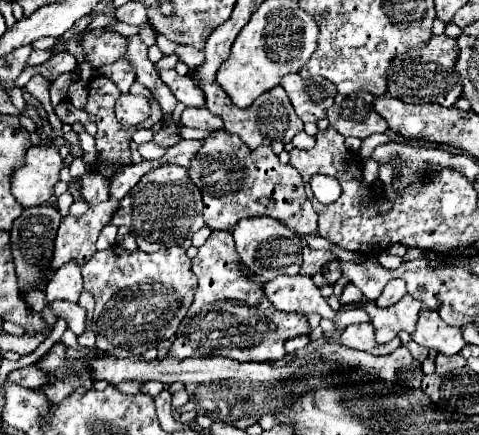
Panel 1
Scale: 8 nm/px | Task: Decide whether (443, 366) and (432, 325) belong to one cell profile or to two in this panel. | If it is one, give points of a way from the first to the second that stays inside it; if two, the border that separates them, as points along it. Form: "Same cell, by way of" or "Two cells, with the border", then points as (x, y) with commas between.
Two cells, with the border (438, 353), (445, 354), (446, 356), (453, 356), (460, 353)

